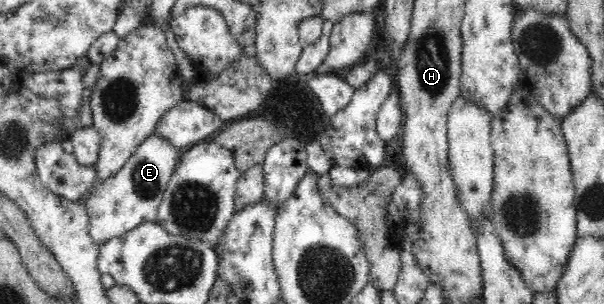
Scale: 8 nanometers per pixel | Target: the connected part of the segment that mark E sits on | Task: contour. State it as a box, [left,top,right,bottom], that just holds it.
[85,134,181,245]

